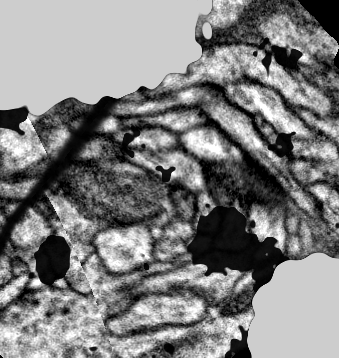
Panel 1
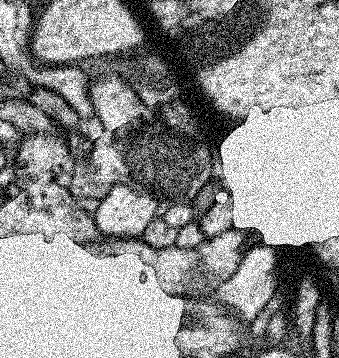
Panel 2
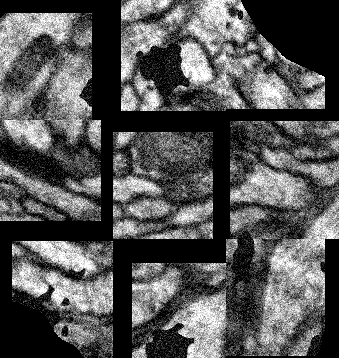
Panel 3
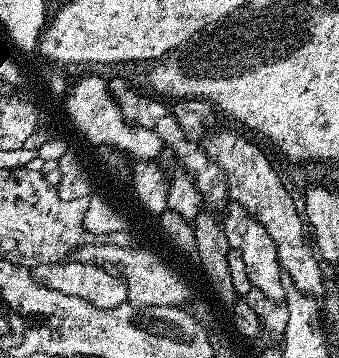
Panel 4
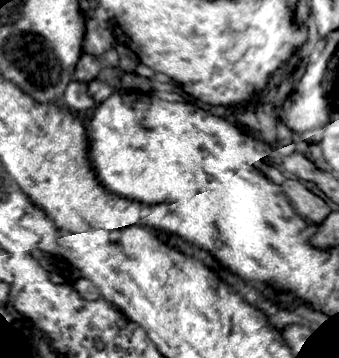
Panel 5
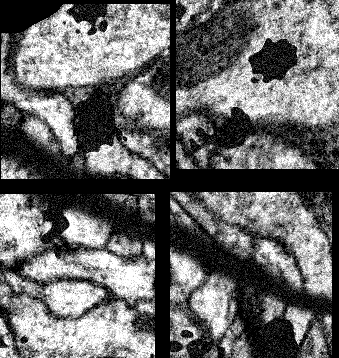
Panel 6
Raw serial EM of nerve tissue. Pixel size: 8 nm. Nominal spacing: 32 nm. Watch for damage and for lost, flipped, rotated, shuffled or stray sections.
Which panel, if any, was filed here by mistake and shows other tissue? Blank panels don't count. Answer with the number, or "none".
5

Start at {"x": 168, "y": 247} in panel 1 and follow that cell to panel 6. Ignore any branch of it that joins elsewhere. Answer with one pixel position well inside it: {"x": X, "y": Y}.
{"x": 121, "y": 245}

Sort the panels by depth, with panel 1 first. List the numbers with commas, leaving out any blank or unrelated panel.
1, 4, 3, 2, 6

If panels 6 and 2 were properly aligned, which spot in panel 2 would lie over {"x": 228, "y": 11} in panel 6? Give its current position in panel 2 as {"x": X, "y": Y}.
{"x": 197, "y": 32}

